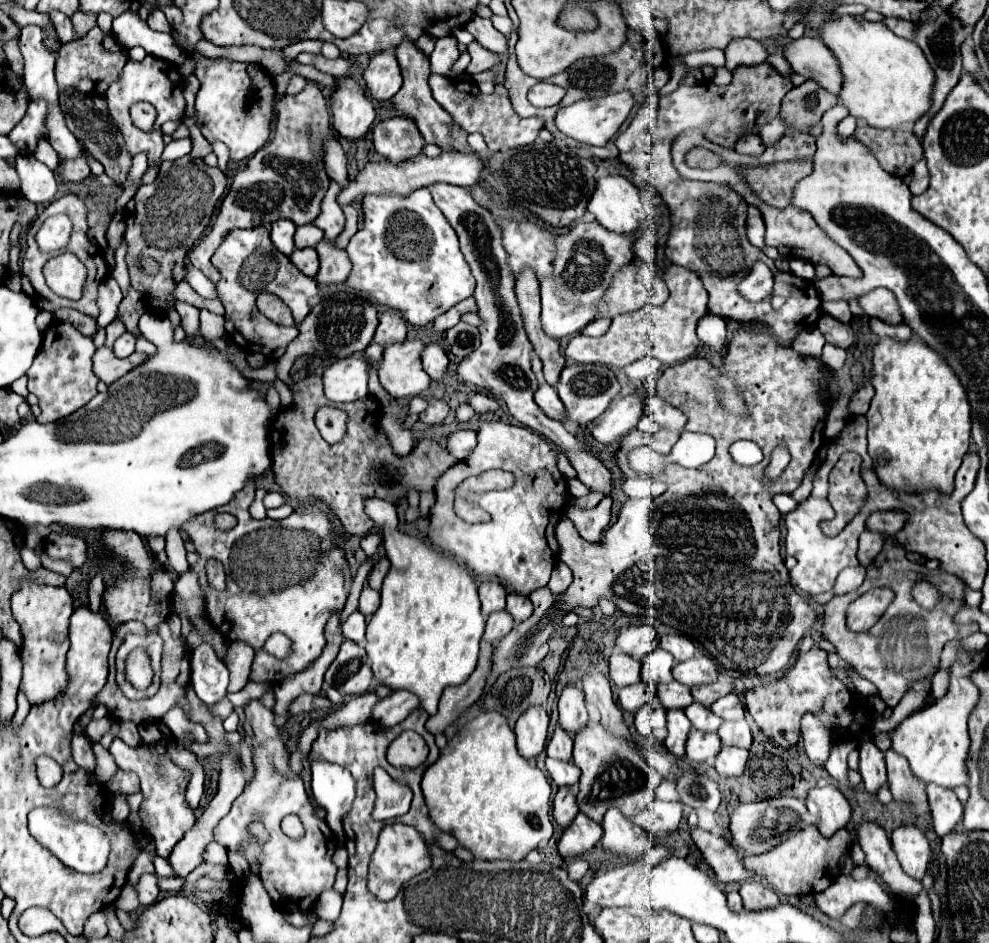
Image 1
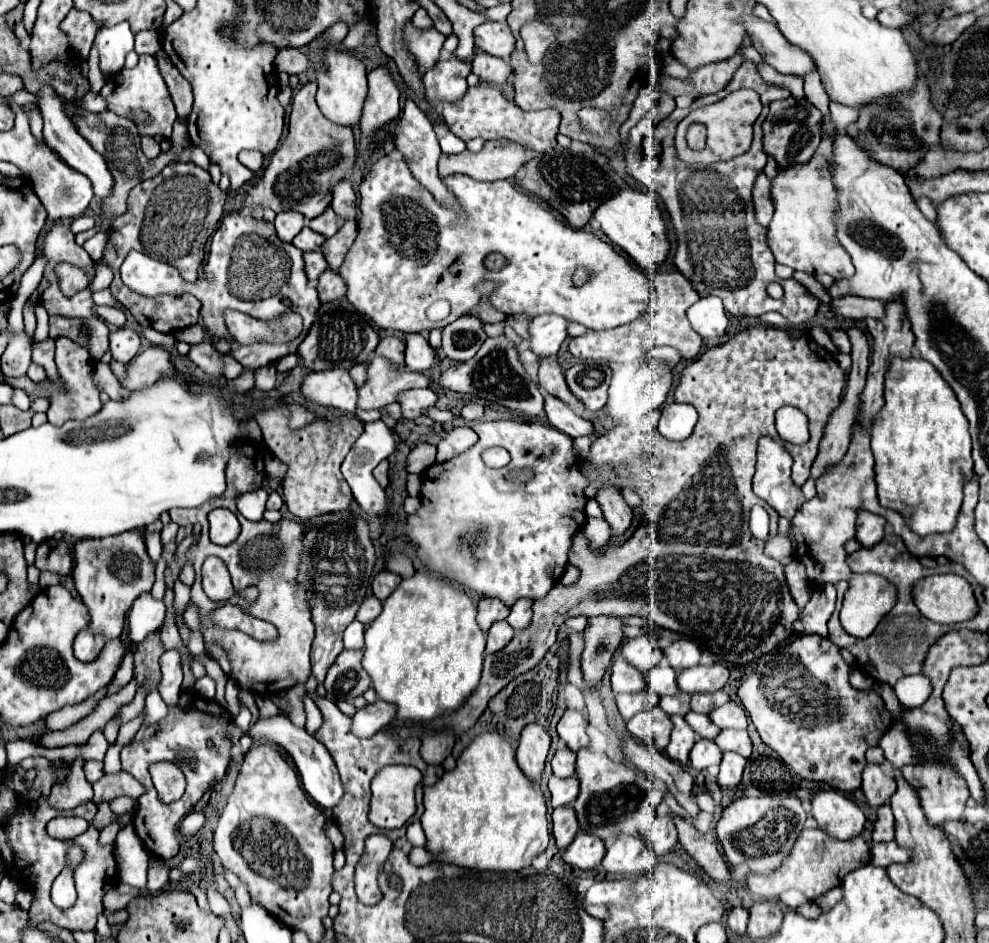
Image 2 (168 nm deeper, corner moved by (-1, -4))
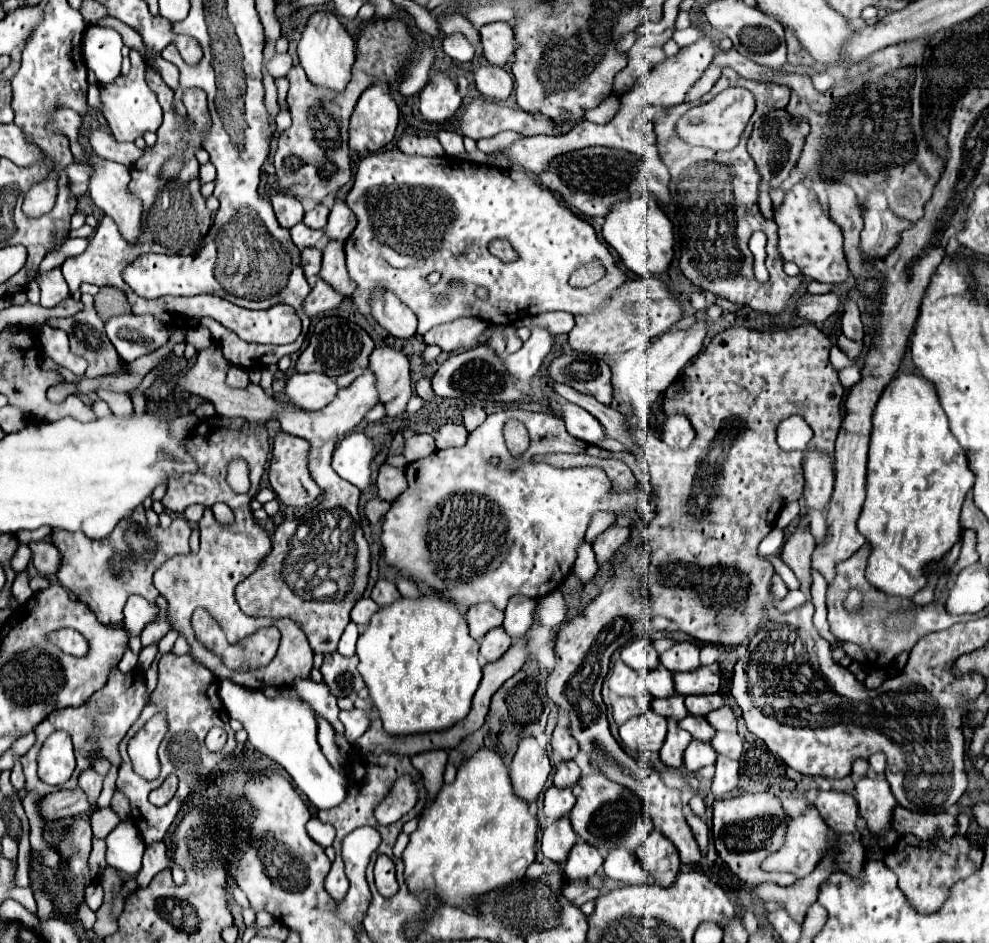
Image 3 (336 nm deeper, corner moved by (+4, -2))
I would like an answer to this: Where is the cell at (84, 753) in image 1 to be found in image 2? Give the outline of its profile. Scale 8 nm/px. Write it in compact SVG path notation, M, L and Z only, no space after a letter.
M90 760L90 762L84 764L84 772L86 772L86 780L90 784L94 784L94 782L98 782L104 776L104 764Z

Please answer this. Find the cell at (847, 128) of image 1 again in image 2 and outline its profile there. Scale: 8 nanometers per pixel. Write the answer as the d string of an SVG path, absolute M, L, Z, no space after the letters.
M831 101L829 105L831 118L836 124L836 128L839 132L846 132L846 128L852 122L855 122L858 118L858 112L855 109L847 107L841 103Z

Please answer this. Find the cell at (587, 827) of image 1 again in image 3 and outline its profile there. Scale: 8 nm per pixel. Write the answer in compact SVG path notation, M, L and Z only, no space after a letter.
M579 840L577 846L569 852L569 858L565 862L565 874L571 880L583 880L593 876L603 864L603 856L595 846L589 846L587 842Z

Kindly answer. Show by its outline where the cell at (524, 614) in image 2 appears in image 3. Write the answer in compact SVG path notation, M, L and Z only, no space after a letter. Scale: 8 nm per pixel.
M513 596L505 608L503 628L511 638L521 638L533 626L533 608L535 600L527 596Z

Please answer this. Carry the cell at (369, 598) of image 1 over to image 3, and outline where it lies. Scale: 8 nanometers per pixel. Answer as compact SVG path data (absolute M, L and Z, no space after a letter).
M361 598L353 610L351 610L351 620L357 624L357 626L367 626L371 616L379 610L379 606L371 600L371 598Z

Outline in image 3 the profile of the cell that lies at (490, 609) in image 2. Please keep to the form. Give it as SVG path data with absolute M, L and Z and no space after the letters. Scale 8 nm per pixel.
M481 602L469 608L467 612L467 624L469 624L469 632L473 638L481 638L483 634L487 634L491 628L501 626L503 624L503 612L497 610L493 604L489 602Z

